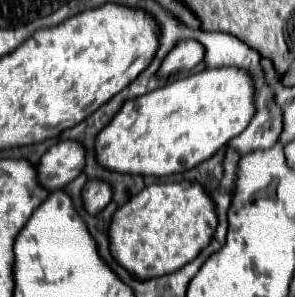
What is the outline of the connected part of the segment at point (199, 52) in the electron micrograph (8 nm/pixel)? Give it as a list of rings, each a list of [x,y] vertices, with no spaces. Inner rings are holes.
[[[185,39],[179,45],[175,45],[173,51],[163,59],[159,75],[169,77],[179,71],[189,71],[197,63],[201,63],[203,57],[205,57],[205,47],[195,39]]]

